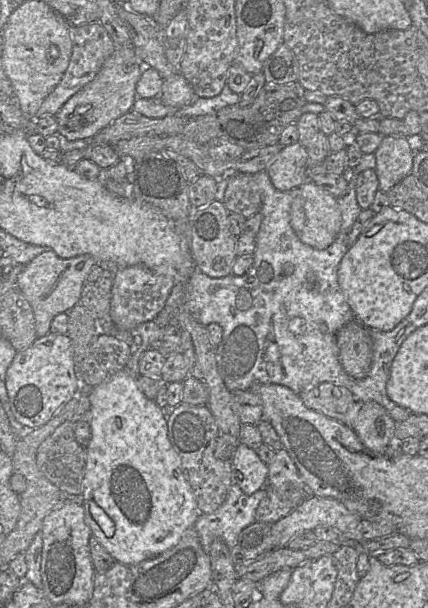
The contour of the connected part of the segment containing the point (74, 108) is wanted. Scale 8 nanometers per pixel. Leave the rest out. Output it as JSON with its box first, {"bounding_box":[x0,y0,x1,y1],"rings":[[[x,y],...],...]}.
{"bounding_box":[55,47,145,141],"rings":[[[134,47],[115,48],[96,76],[74,94],[55,114],[58,135],[67,141],[93,138],[118,117],[132,110],[137,98],[136,84],[145,66],[136,56]]]}

